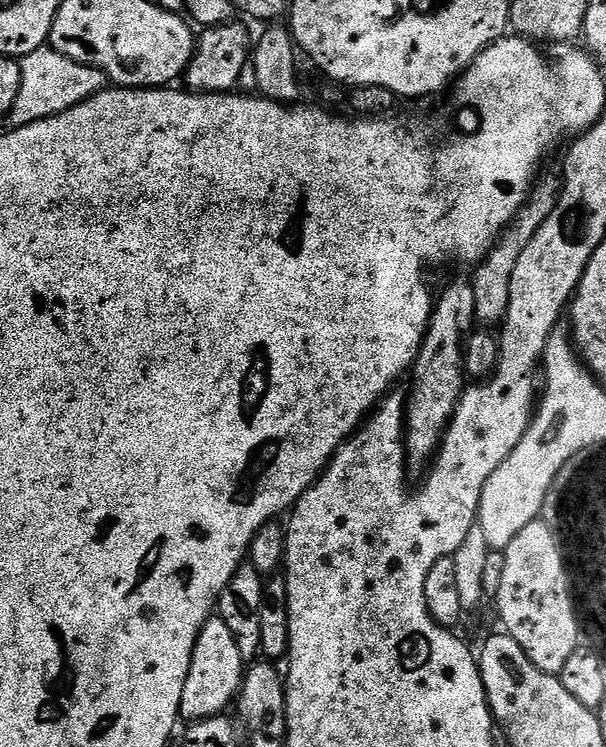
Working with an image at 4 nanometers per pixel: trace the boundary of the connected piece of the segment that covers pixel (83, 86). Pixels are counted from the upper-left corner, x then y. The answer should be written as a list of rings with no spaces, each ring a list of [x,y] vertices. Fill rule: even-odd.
[[[44,45],[32,51],[21,59],[22,87],[18,99],[8,113],[15,127],[30,125],[36,121],[45,120],[50,116],[72,109],[92,96],[104,90],[109,85],[109,79],[104,72],[94,67],[87,67],[82,63],[74,62],[65,55],[58,54],[51,46]]]

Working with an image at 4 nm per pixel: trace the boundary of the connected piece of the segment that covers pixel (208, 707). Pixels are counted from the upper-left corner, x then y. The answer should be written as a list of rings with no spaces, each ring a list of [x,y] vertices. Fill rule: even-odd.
[[[214,614],[202,626],[198,642],[194,642],[194,658],[190,658],[190,674],[186,674],[186,687],[182,689],[181,717],[185,721],[209,720],[211,716],[227,713],[228,703],[235,701],[244,686],[246,661],[238,654],[238,642],[230,634],[230,626],[219,614]]]

